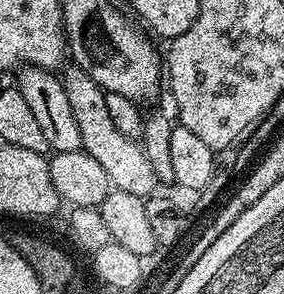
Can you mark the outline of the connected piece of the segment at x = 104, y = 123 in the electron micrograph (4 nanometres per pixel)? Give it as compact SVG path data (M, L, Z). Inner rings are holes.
M76 64L68 65L62 71L61 81L65 88L65 97L68 98L70 107L73 108L77 128L81 128L83 149L89 156L93 156L93 160L97 160L97 164L101 164L101 168L105 168L105 176L109 176L112 187L116 190L133 192L141 199L154 195L157 183L153 164L149 164L147 153L143 151L142 145L136 144L121 132L117 132L117 128L113 128L109 108L105 108L107 99L105 91Z

